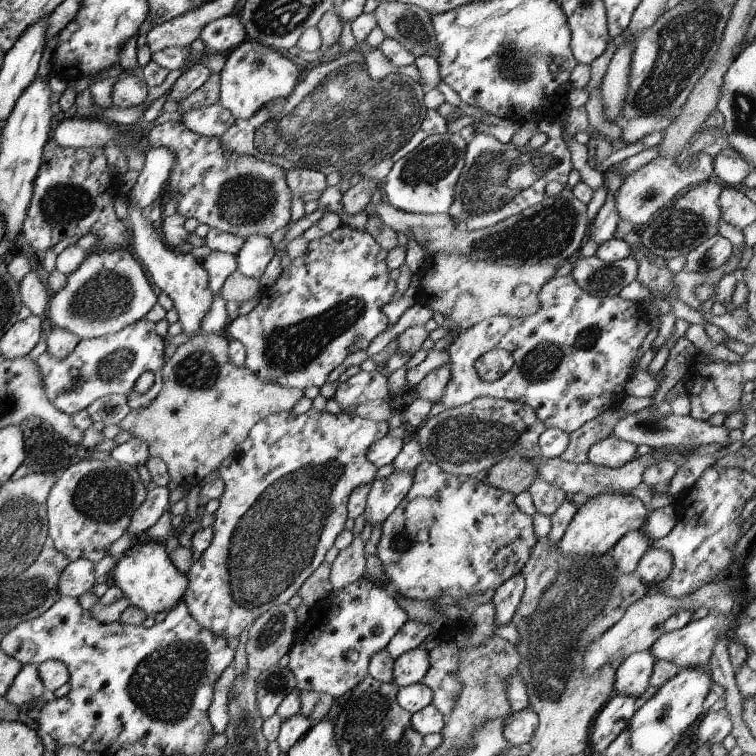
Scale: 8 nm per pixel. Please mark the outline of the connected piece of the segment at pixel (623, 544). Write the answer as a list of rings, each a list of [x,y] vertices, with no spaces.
[[[633,530],[621,536],[609,552],[623,574],[633,573],[640,556],[649,548],[650,543],[641,530]]]

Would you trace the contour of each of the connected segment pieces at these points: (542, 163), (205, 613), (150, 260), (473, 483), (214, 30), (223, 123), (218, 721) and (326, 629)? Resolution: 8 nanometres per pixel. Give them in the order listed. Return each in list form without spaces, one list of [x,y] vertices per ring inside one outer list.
[[[474,134],[466,144],[464,165],[446,214],[455,225],[468,231],[495,226],[508,216],[539,204],[545,196],[546,183],[566,185],[568,175],[572,173],[569,151],[561,137],[547,139],[541,147],[534,149],[528,144],[517,147],[488,134]]]
[[[312,406],[305,413],[295,414],[293,410],[285,410],[285,412],[269,414],[256,422],[247,433],[247,438],[243,442],[239,442],[237,448],[216,468],[219,478],[223,481],[223,492],[218,498],[218,508],[213,513],[214,521],[210,526],[209,546],[201,552],[200,558],[191,563],[189,570],[187,570],[187,590],[185,590],[182,599],[187,606],[189,616],[199,626],[209,630],[211,634],[222,636],[227,640],[227,638],[237,638],[247,624],[251,624],[260,613],[269,610],[271,606],[285,604],[297,592],[297,588],[305,582],[305,578],[323,562],[325,552],[333,546],[335,537],[343,529],[343,523],[347,520],[346,502],[349,494],[353,492],[353,488],[362,484],[370,484],[375,478],[375,472],[378,468],[375,468],[365,458],[365,454],[367,454],[367,449],[372,445],[372,442],[383,438],[387,431],[387,422],[385,421],[375,422],[356,413],[333,414],[325,410],[318,411]]]
[[[126,204],[127,222],[126,227],[129,229],[129,247],[133,250],[133,256],[139,260],[142,270],[147,272],[149,280],[161,290],[171,300],[173,308],[175,308],[179,324],[181,324],[181,330],[187,338],[191,338],[200,333],[199,324],[201,324],[201,318],[209,312],[212,303],[212,292],[208,287],[208,276],[205,272],[205,268],[202,265],[202,261],[196,259],[191,253],[181,254],[176,250],[171,250],[163,241],[160,234],[157,234],[155,229],[149,224],[143,216],[141,216],[141,210],[133,208],[133,204]]]
[[[426,463],[417,465],[416,469],[417,478],[413,478],[413,486],[409,486],[407,494],[399,501],[393,512],[385,518],[380,526],[381,534],[376,545],[376,555],[381,562],[383,574],[385,574],[385,583],[392,587],[392,590],[396,591],[397,594],[401,594],[403,598],[433,601],[439,596],[451,596],[451,598],[458,599],[468,594],[475,594],[475,592],[484,592],[488,588],[495,590],[503,582],[513,578],[515,574],[519,574],[538,539],[533,532],[532,516],[523,514],[515,506],[514,495],[484,483],[479,476],[474,478],[469,476],[454,477],[452,474],[445,474],[442,470],[437,470],[437,466],[429,466]]]
[[[227,15],[205,24],[198,37],[206,52],[225,55],[247,39],[237,15]]]
[[[218,102],[206,107],[183,110],[180,115],[180,121],[187,130],[205,137],[221,136],[234,121],[231,112]]]
[[[230,664],[219,674],[219,678],[215,680],[215,684],[212,686],[211,704],[207,708],[207,720],[209,720],[215,734],[223,733],[225,726],[227,726],[227,720],[229,720],[227,694],[231,690],[233,680],[235,680],[235,671],[232,664]]]
[[[366,576],[358,578],[345,588],[332,588],[327,599],[329,603],[327,600],[323,605],[322,616],[314,616],[315,614],[309,610],[305,621],[297,623],[294,642],[287,652],[287,668],[293,674],[294,688],[298,691],[325,693],[337,699],[367,676],[367,666],[373,654],[385,649],[387,642],[399,632],[399,628],[408,618],[401,607],[397,606],[390,592],[384,586],[375,586]]]

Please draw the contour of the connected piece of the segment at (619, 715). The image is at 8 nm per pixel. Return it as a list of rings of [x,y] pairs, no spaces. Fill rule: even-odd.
[[[618,694],[606,702],[592,721],[589,735],[591,750],[602,753],[609,746],[609,743],[613,742],[613,739],[617,738],[617,735],[627,726],[627,721],[633,716],[636,708],[636,700],[631,698],[631,696],[621,696],[621,694]]]

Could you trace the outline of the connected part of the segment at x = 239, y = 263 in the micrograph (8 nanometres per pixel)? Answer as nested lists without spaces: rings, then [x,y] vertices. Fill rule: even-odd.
[[[259,234],[248,236],[236,254],[236,270],[239,270],[239,274],[243,276],[259,280],[265,266],[273,258],[275,249],[269,236],[259,236]]]

